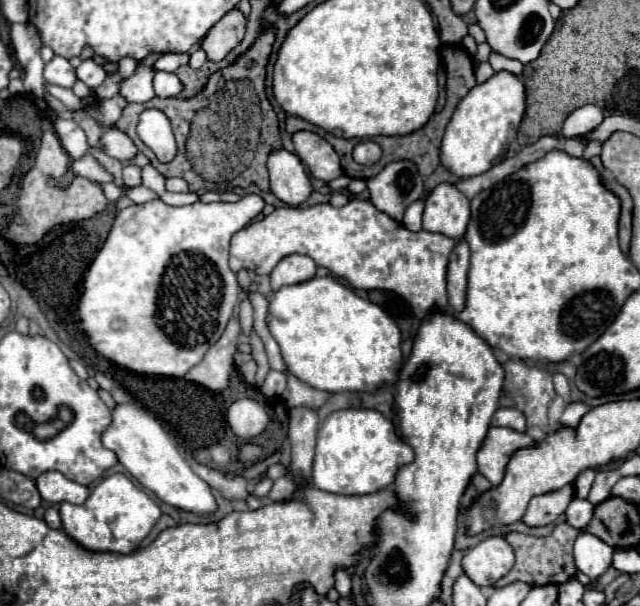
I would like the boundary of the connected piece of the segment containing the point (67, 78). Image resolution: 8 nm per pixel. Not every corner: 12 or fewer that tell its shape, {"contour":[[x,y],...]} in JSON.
{"contour":[[54,56],[44,66],[44,80],[62,88],[72,88],[76,70]]}

